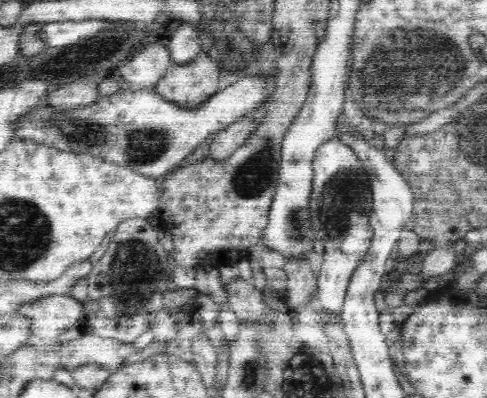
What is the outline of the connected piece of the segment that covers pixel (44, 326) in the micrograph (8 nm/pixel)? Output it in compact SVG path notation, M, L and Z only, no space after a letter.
M55 293L26 302L19 308L19 314L30 319L32 335L55 338L82 318L86 308L67 294Z

